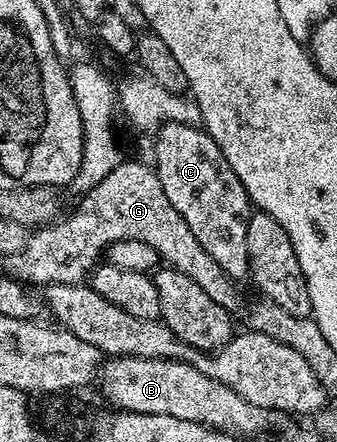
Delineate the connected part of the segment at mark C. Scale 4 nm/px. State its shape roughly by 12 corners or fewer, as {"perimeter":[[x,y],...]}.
{"perimeter":[[199,126],[155,133],[154,170],[198,245],[249,278],[253,208]]}

